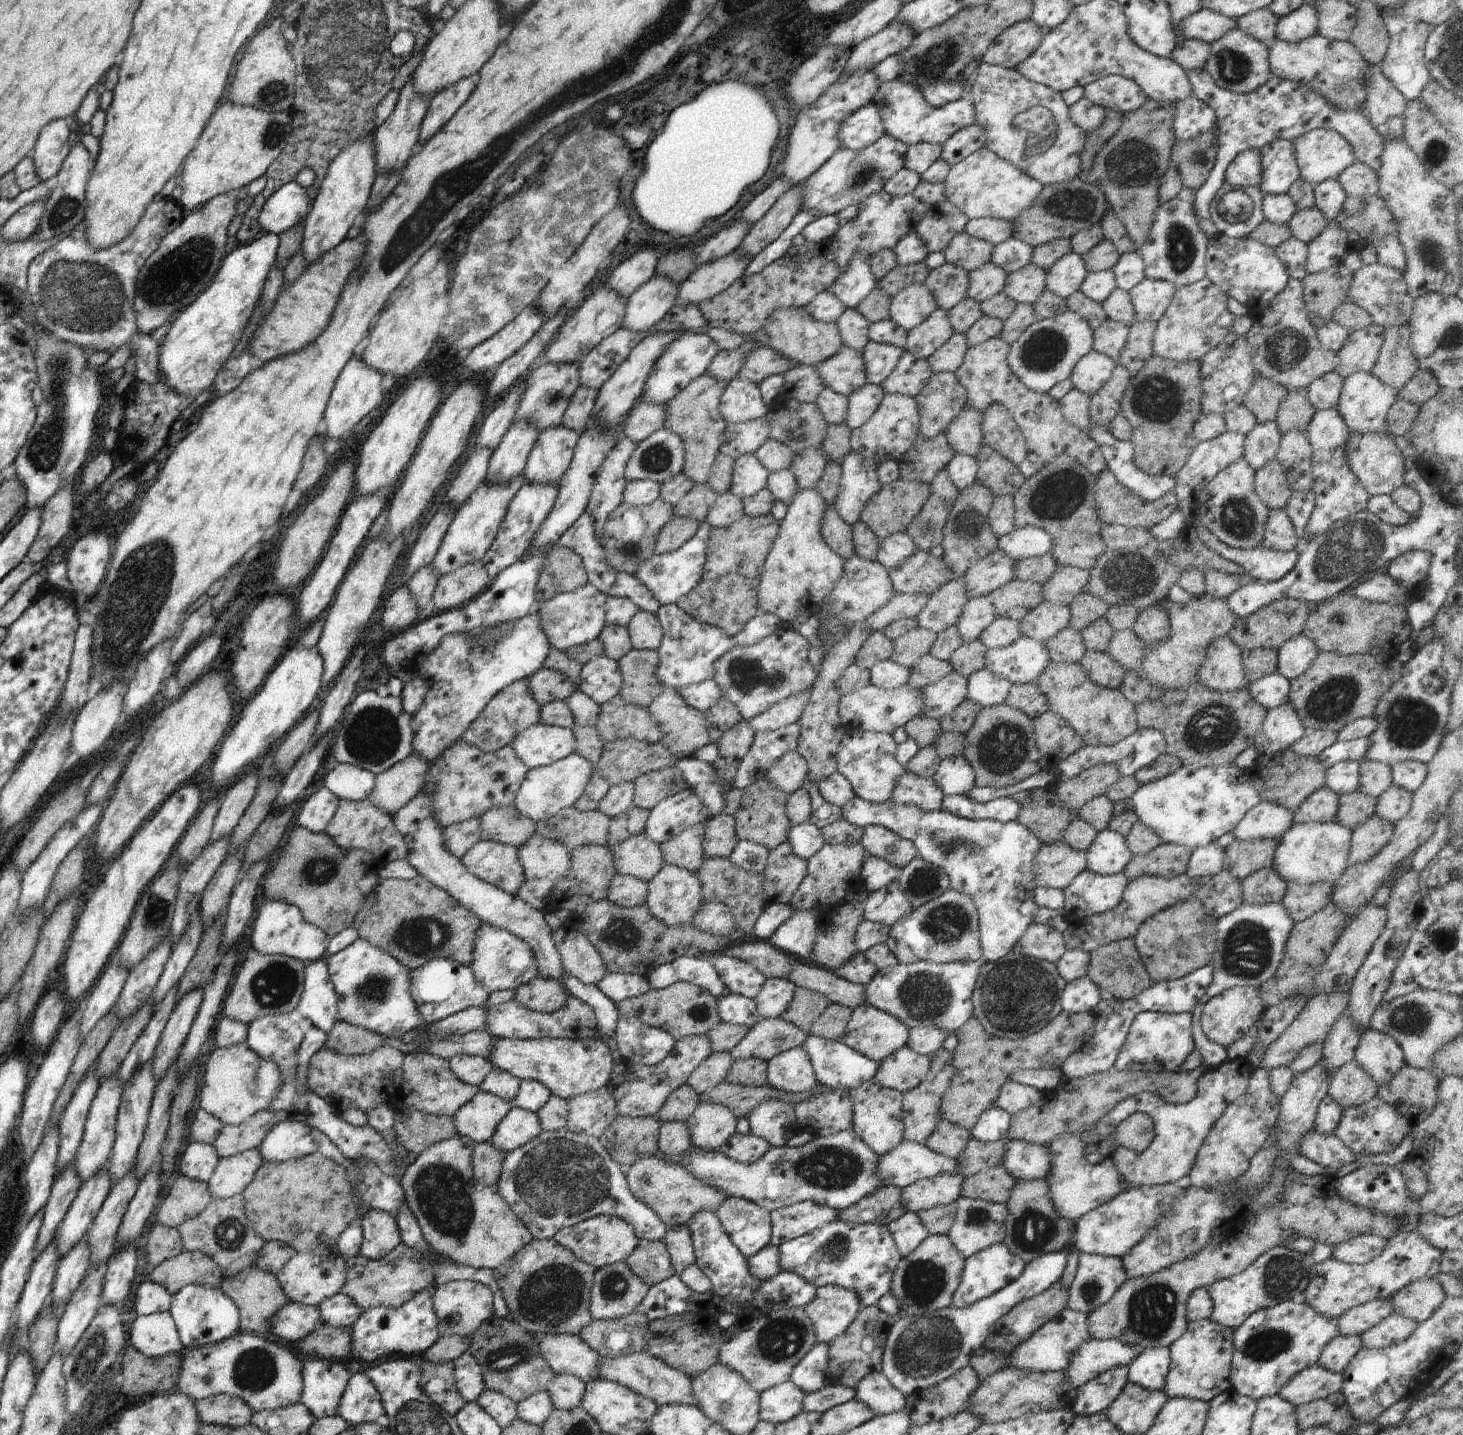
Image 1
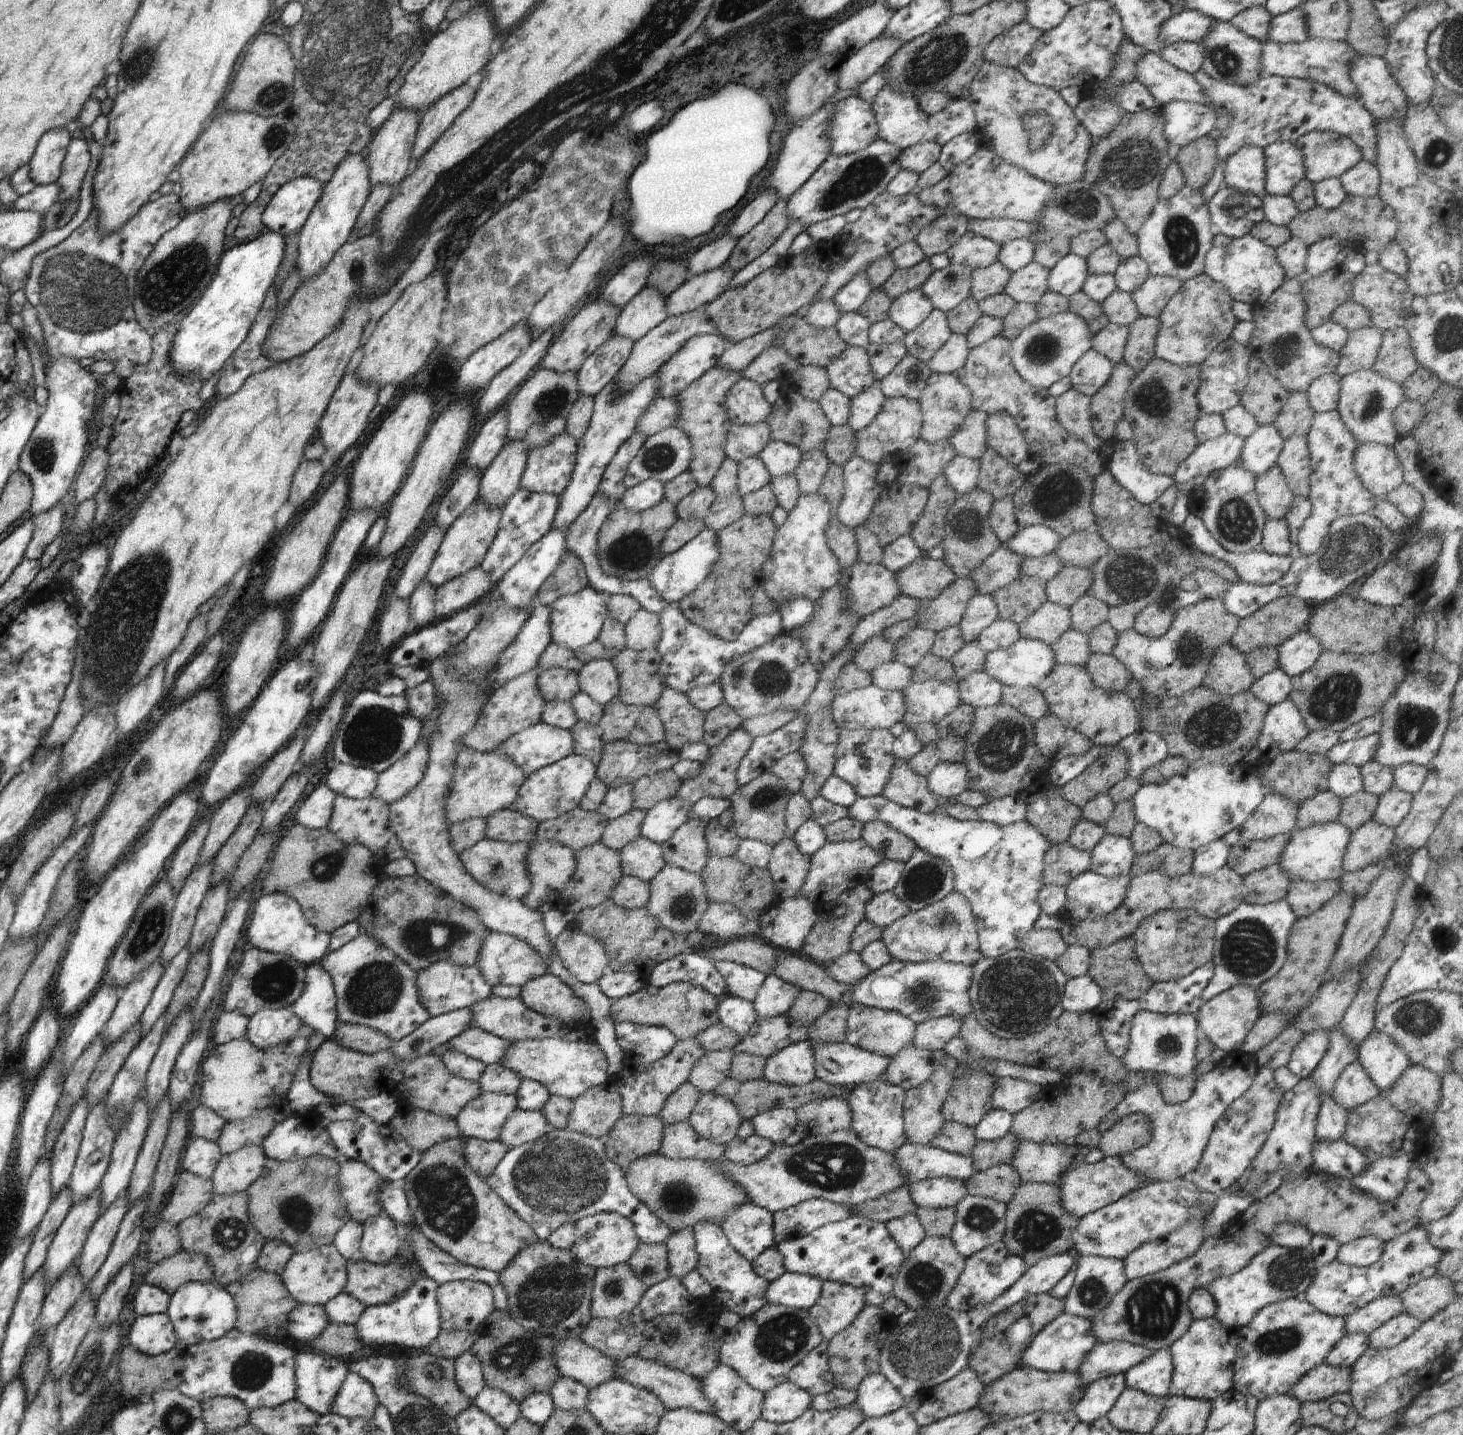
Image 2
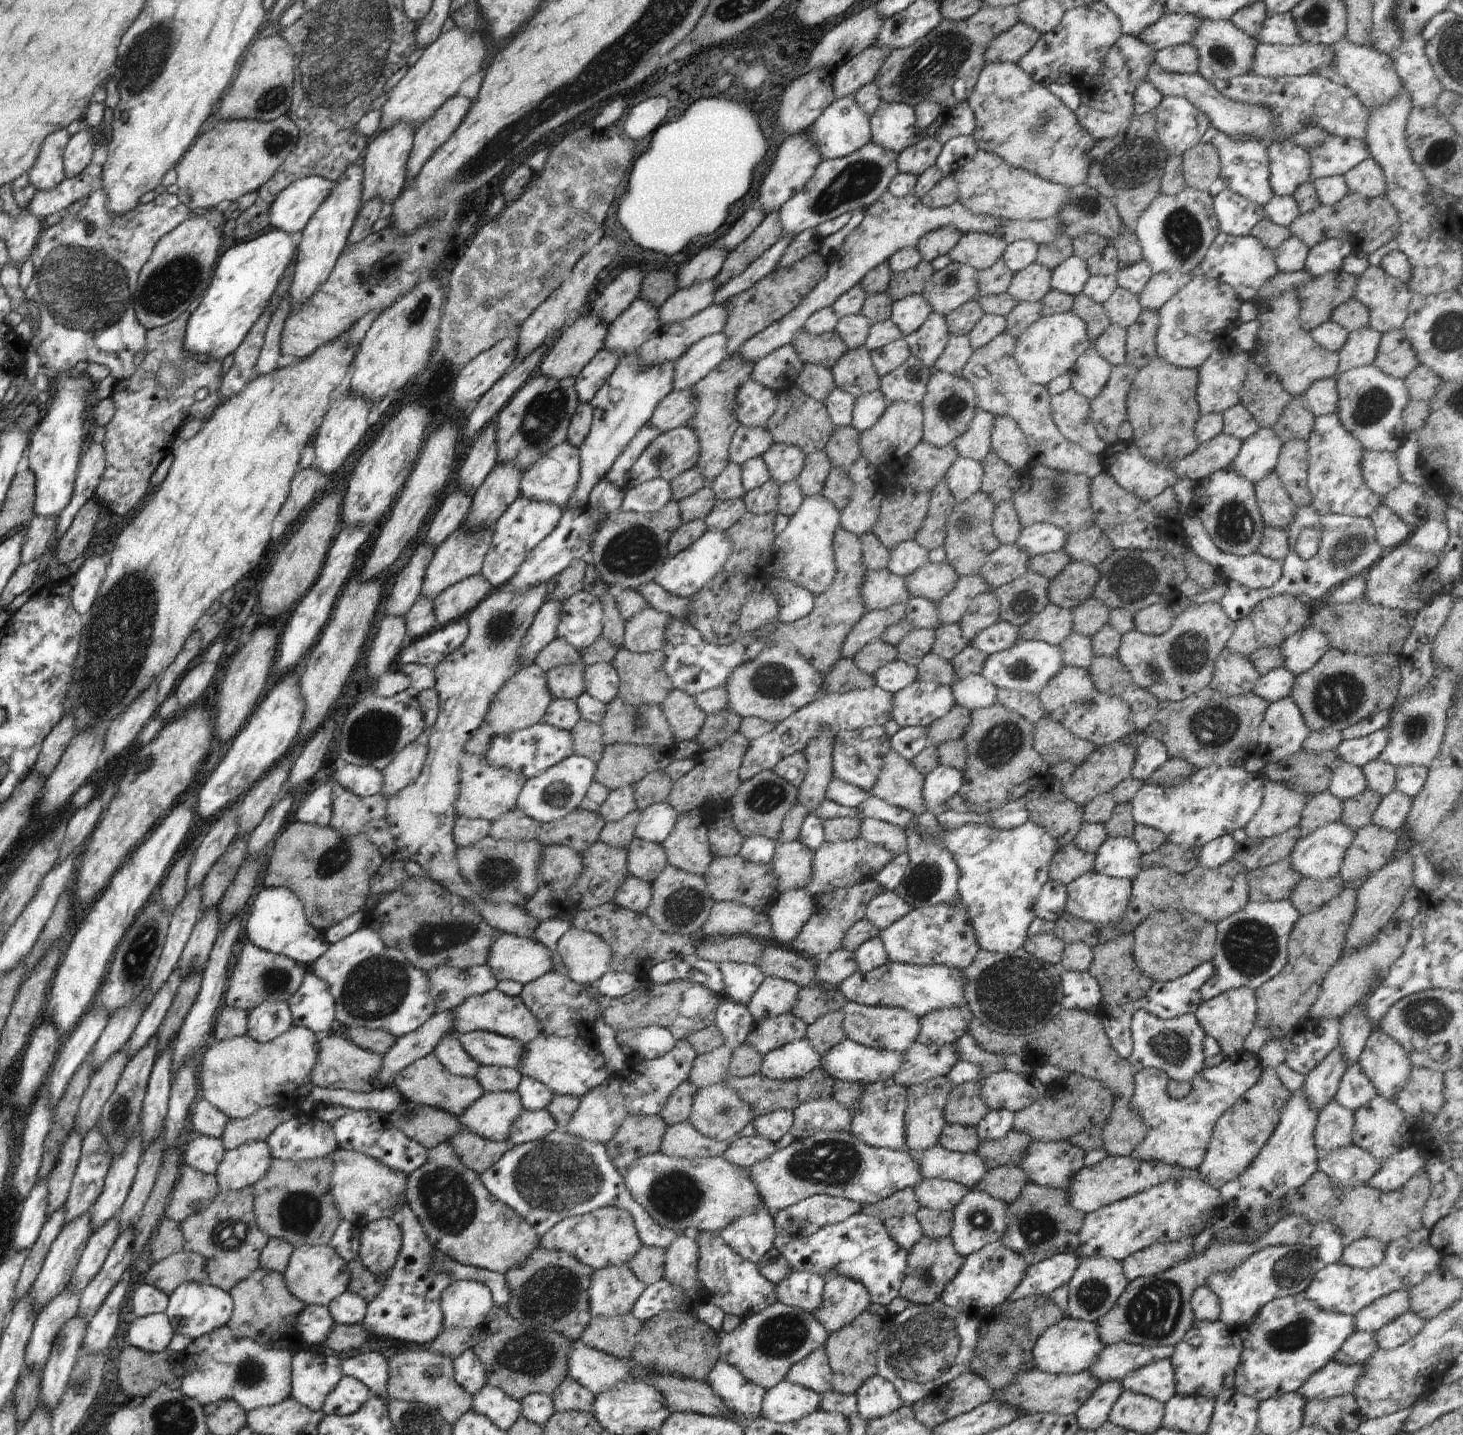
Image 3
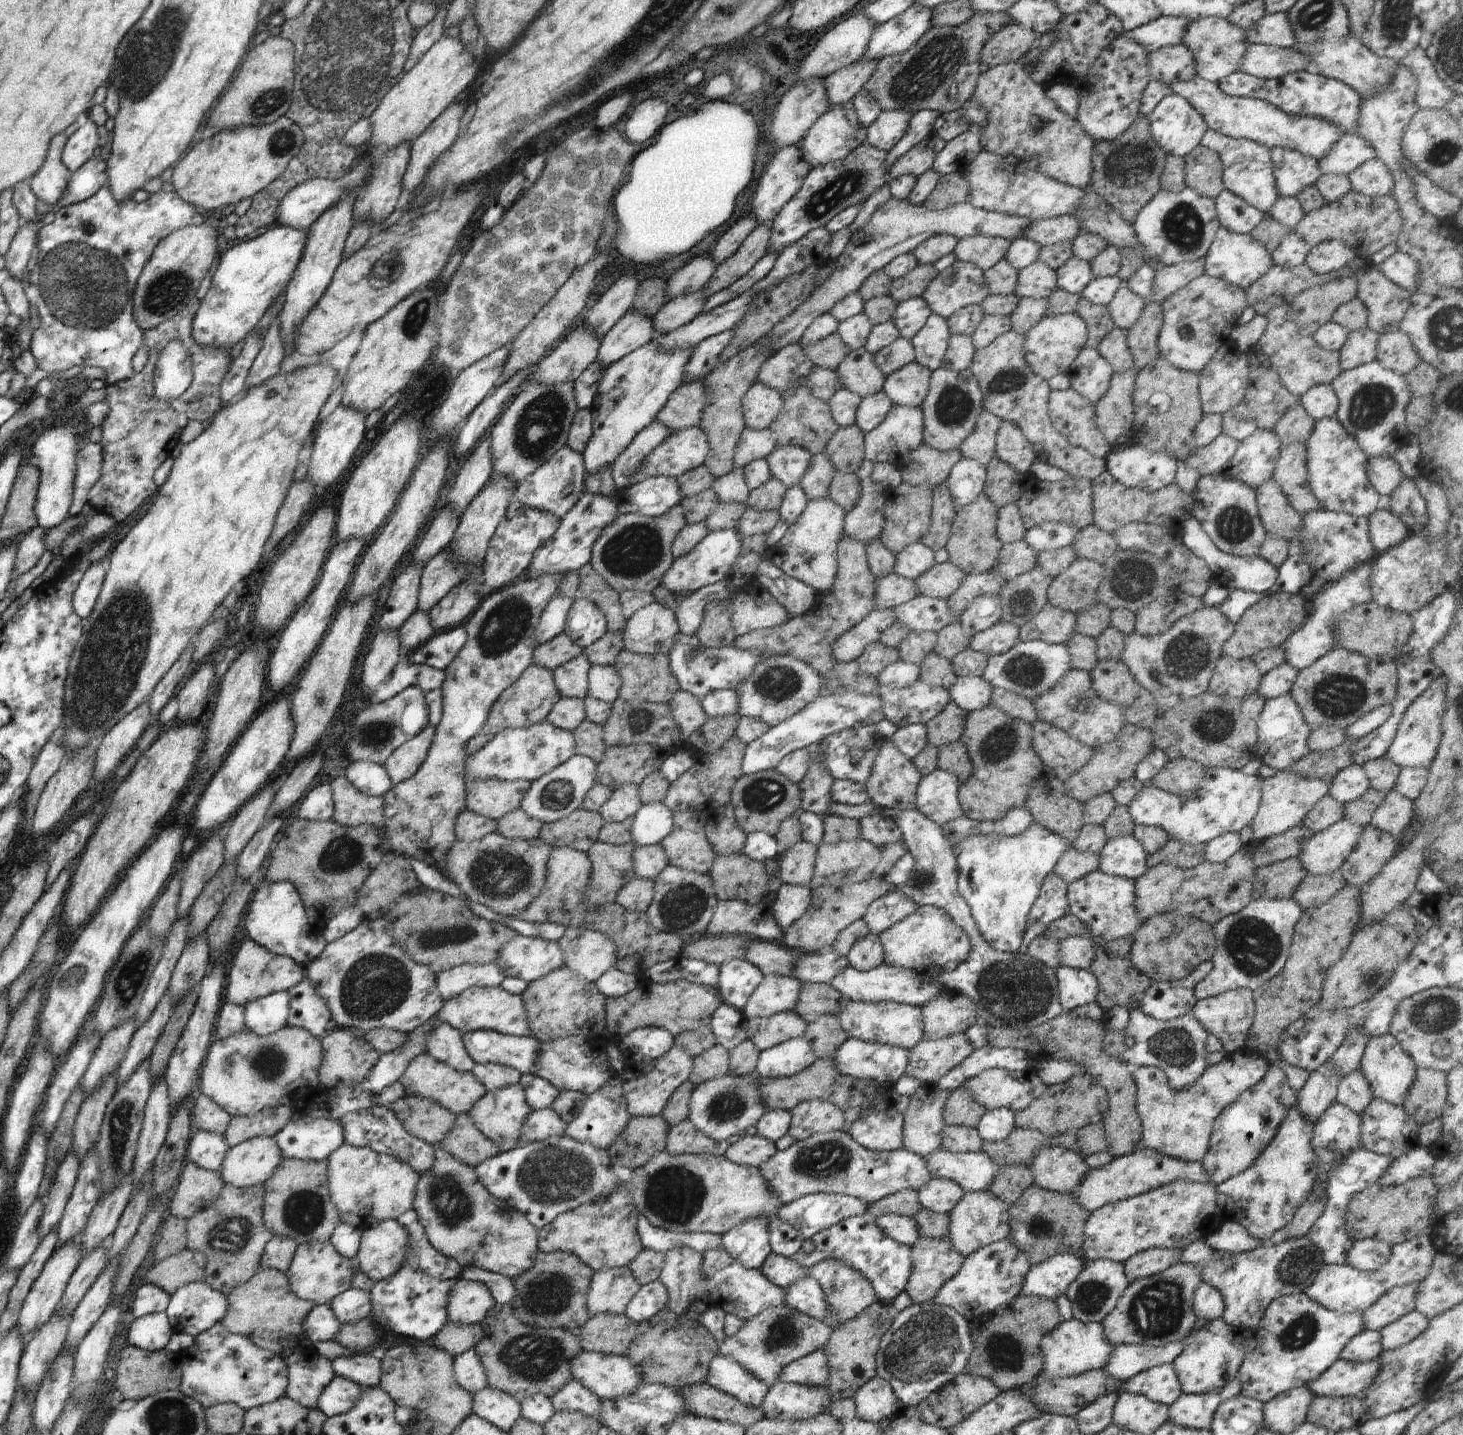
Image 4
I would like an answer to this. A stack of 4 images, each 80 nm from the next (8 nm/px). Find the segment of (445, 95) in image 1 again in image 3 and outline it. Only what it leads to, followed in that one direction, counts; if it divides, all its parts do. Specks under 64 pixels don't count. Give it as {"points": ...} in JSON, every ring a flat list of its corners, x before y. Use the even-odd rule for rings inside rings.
{"points":[[452,95,428,120,415,128,413,147,407,160,408,176,413,179,425,165,426,159,450,138,461,125,470,106,471,100,468,97]]}

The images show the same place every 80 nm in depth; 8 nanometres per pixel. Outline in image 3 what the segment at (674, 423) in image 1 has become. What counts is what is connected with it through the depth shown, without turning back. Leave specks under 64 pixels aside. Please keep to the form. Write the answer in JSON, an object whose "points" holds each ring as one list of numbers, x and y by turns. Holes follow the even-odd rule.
{"points":[[727,356,700,382,689,388,696,402,693,419,687,422,687,427,698,437,700,448,695,468,708,485,729,465,730,441,740,426,734,414,735,394,746,381,750,380,753,364,743,361,740,357]]}

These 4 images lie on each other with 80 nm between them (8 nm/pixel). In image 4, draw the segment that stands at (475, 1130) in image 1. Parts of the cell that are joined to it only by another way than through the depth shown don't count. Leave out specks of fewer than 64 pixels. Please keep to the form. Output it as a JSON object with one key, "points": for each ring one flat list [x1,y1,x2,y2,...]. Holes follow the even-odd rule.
{"points":[[519,1083,487,1091,470,1110,474,1126,496,1146,518,1141,526,1115,532,1111]]}

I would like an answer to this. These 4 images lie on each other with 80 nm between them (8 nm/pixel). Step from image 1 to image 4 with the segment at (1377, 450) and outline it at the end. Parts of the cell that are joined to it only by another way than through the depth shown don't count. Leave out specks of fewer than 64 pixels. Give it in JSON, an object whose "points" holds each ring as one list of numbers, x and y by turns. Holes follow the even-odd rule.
{"points":[[1368,458,1368,478,1379,495,1390,496,1405,475,1393,458]]}

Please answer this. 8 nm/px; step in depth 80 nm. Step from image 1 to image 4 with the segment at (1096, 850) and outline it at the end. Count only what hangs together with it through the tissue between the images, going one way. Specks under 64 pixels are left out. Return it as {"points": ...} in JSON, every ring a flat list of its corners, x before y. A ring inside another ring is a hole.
{"points":[[1133,834,1107,839,1099,854,1098,871,1135,881,1147,870,1147,854]]}

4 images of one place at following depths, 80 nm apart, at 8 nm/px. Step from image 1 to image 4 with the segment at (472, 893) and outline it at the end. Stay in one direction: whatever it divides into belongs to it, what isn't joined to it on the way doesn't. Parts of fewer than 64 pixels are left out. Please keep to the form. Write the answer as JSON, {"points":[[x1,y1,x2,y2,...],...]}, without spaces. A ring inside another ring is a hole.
{"points":[[542,574,536,578,519,578,515,583,498,591,488,591,465,622,467,641,458,651,454,660,443,671,445,679,442,691,442,718,434,727,435,734,426,760,412,778,393,786,383,794,384,824,383,835,389,840,391,850,408,860,418,859,432,869,438,869,448,880,446,872,447,854,457,840,455,826,458,815,465,808,465,762,467,742,474,738,486,722,491,706,500,698,506,688,512,686,522,672,532,664,536,644,534,632,540,622,542,612,558,592,558,574]]}

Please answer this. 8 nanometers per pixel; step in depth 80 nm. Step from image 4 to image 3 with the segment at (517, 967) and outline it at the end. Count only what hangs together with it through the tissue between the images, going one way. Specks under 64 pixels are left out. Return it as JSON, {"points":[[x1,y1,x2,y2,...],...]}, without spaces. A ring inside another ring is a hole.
{"points":[[502,933,502,936,498,936,492,942,490,954,488,954,485,965,492,970,492,974,494,974,497,982,501,980,514,980,518,984,525,985,549,973,552,968,552,959,551,952,540,941]]}

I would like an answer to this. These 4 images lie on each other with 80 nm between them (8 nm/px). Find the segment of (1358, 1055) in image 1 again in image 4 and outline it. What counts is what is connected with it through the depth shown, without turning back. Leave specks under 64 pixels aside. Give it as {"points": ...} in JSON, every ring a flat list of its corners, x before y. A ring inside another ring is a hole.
{"points":[[1386,1033,1368,1039,1361,1058,1360,1070,1369,1082,1373,1096,1377,1099,1402,1105,1407,1092,1413,1085,1417,1069,1416,1063,1410,1058,1410,1055,1405,1053,1405,1050,1402,1050,1394,1035]]}

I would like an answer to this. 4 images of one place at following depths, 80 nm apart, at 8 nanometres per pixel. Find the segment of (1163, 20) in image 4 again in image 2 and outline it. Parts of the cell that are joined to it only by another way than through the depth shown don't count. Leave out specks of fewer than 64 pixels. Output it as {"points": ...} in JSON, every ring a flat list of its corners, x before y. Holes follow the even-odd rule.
{"points":[[1184,9,1180,14,1171,17,1162,23,1159,39,1165,46,1175,42,1200,43,1210,34,1215,23,1211,16,1194,9]]}

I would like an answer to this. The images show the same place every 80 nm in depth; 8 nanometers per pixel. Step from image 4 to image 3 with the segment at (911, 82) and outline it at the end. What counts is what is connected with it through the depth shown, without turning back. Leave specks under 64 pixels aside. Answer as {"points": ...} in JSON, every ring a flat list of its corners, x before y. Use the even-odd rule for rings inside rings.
{"points":[[1016,5,1006,8,983,6,966,20,944,19,910,46,892,50,874,77,879,86,879,97,882,101,906,102,914,108,922,101,936,101,947,112,968,100,982,67,986,65,983,54,990,42,1019,21]]}

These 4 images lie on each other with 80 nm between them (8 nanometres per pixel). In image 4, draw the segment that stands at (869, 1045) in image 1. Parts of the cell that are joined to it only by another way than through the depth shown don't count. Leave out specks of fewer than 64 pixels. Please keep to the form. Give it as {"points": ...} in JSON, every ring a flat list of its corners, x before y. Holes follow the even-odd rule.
{"points":[[847,1000,840,1008,837,1017,842,1030,849,1037,867,1043,882,1043,910,1051,924,1040,924,1021,920,1007,895,1003,894,1001,867,1003,866,1001]]}

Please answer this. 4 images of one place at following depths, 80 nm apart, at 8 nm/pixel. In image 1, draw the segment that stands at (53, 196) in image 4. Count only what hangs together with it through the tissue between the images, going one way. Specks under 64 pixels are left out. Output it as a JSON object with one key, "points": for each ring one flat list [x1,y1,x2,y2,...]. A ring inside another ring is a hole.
{"points":[[64,119,46,124,30,155,41,182,51,183,70,150,70,131]]}

